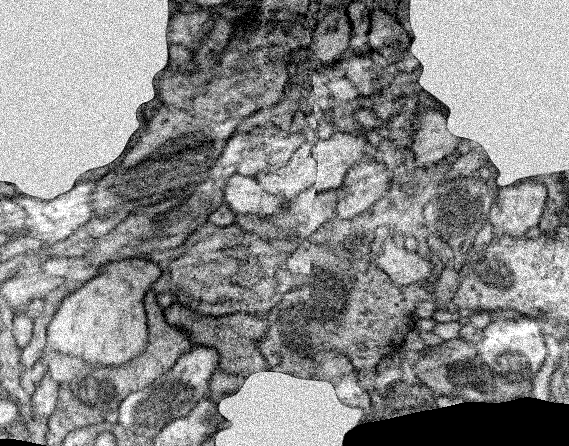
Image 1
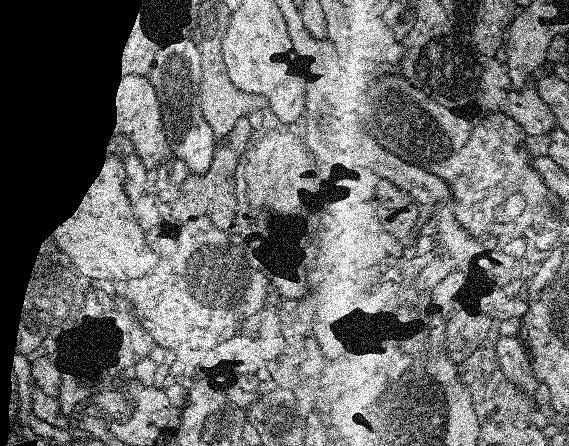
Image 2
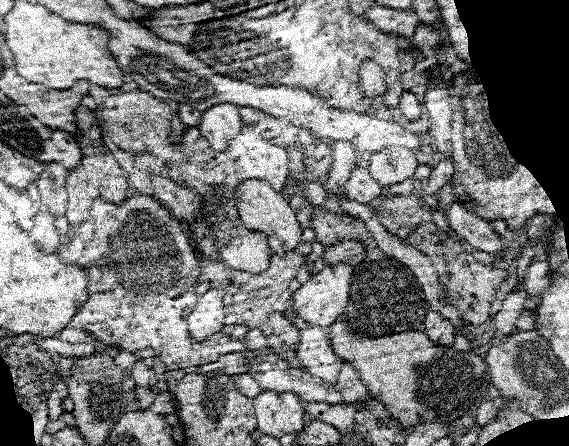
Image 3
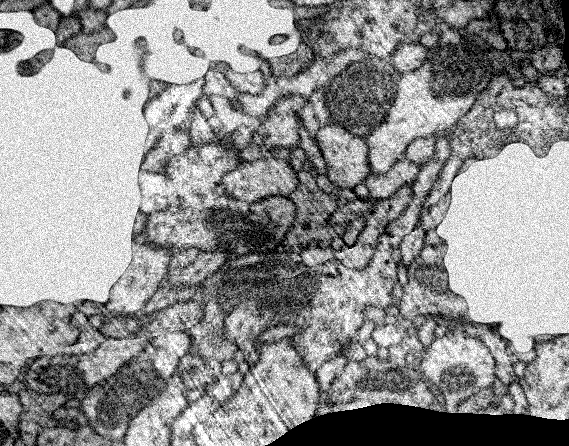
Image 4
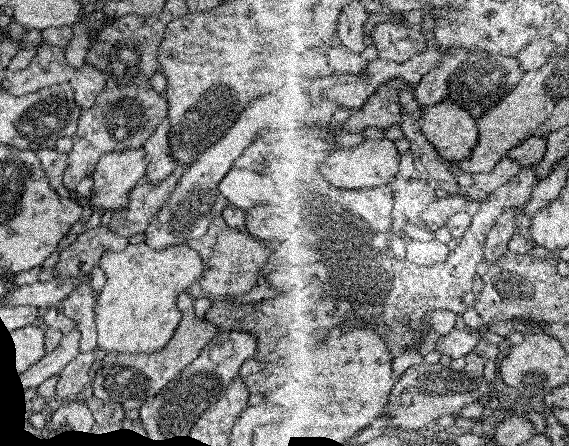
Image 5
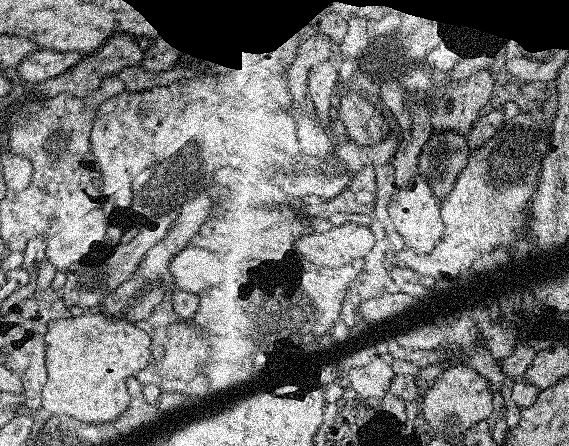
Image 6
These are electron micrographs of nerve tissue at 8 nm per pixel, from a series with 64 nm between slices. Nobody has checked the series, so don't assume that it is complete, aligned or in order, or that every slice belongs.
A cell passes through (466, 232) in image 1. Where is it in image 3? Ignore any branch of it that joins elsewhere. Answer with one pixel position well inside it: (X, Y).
(270, 372)

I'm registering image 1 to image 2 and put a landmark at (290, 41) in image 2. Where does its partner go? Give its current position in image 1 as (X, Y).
(87, 284)

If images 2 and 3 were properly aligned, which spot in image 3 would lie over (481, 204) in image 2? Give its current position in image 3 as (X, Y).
(341, 89)

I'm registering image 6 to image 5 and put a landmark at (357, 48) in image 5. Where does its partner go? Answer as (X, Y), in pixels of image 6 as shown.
(331, 130)

